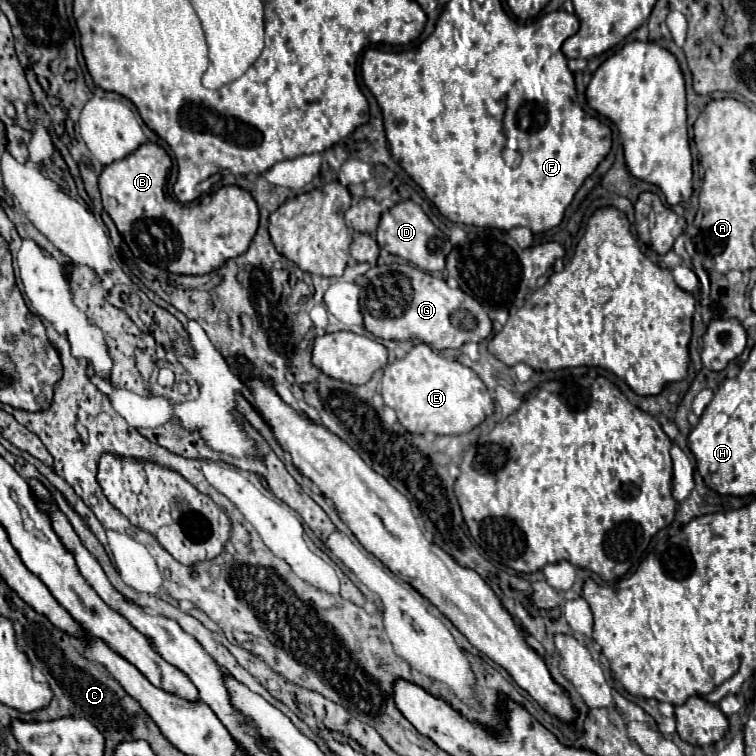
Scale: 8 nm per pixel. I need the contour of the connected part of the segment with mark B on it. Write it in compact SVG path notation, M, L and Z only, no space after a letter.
M144 144L128 158L116 160L108 164L98 180L102 206L114 220L120 236L132 250L132 254L156 268L162 268L172 274L210 274L220 268L226 260L244 254L252 242L252 236L259 226L259 209L254 198L242 190L240 186L224 186L210 197L209 204L191 203L189 206L169 198L164 192L164 178L168 176L172 162L170 156L156 144Z

